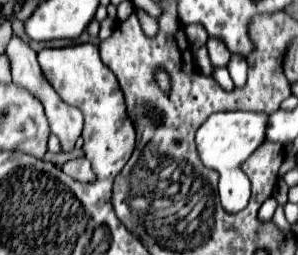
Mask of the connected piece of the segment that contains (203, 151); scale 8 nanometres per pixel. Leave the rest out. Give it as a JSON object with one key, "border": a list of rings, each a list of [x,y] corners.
{"border":[[[226,111],[226,113],[210,115],[202,123],[202,127],[196,131],[196,145],[198,145],[202,163],[218,171],[220,175],[218,193],[220,193],[220,203],[226,209],[226,213],[238,213],[250,201],[250,179],[244,171],[240,171],[240,165],[264,143],[266,129],[268,129],[268,113]]]}

